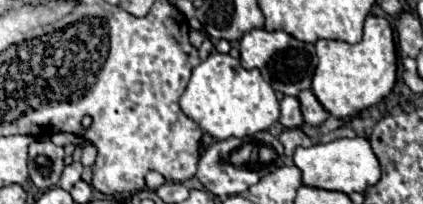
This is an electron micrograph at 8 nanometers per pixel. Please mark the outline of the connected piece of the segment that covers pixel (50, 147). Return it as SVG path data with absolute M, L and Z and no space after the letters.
M34 140L28 150L28 172L36 188L50 188L60 182L64 170L64 148L52 142Z

